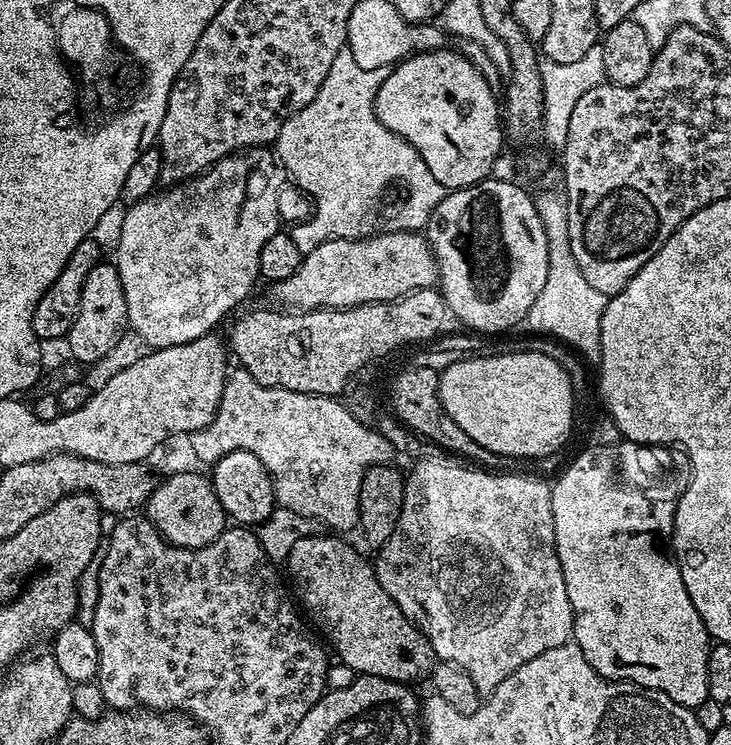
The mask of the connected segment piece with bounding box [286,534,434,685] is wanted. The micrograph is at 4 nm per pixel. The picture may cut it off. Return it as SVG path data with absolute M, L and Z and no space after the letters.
M317 534L314 536L307 536L306 538L302 538L302 542L294 542L294 550L290 550L290 554L288 555L288 559L286 561L286 567L288 567L288 576L292 579L292 584L296 587L296 596L295 599L299 601L301 600L304 603L303 611L306 613L308 611L307 619L317 624L318 627L324 631L323 639L327 641L329 640L332 643L331 651L334 653L336 651L335 659L339 661L339 663L345 664L346 666L350 666L353 670L353 673L359 674L361 676L377 676L378 678L386 678L387 680L397 680L400 684L411 685L413 683L412 680L420 680L429 675L434 667L434 653L432 647L430 646L430 642L424 637L423 632L420 631L419 628L416 627L412 621L406 618L406 614L402 614L402 610L400 607L396 605L396 600L394 598L390 598L390 594L386 594L386 590L382 590L382 586L378 582L378 578L376 577L376 569L370 563L370 560L367 560L366 557L363 556L362 553L359 552L356 548L351 548L350 545L347 544L347 539L341 538L336 534L324 534L328 536L323 536L323 534Z

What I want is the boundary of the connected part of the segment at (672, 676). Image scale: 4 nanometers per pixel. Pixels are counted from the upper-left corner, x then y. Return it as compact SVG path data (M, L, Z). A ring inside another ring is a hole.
M624 442L619 445L618 451L620 453L616 456L616 464L620 467L620 472L624 476L628 476L628 480L632 484L615 484L612 479L616 476L616 464L608 457L608 454L600 454L600 457L595 460L592 456L580 456L560 477L557 478L556 484L551 485L552 489L552 509L554 510L554 542L556 543L556 553L558 554L558 562L562 566L562 574L566 578L566 594L570 594L570 606L572 607L572 640L582 650L582 654L586 654L586 662L590 662L590 666L594 666L594 670L600 676L603 676L605 680L622 680L629 684L639 684L641 688L656 688L662 694L666 694L674 702L678 702L682 706L686 706L690 709L695 709L698 706L702 706L702 702L706 702L710 697L708 694L708 653L710 651L710 637L706 626L702 622L702 618L698 614L698 610L694 610L694 602L690 602L690 594L686 590L686 582L682 582L682 574L680 573L680 567L676 564L676 557L670 547L672 542L672 519L676 517L676 501L678 499L678 488L675 488L668 479L672 476L672 456L667 447L664 446L644 446L636 447L631 443Z

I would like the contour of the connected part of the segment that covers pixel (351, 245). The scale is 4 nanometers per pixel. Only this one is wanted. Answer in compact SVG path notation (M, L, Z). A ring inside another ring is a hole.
M377 231L358 240L334 238L322 242L322 246L304 253L298 270L294 270L290 278L271 285L275 303L298 312L353 308L400 300L411 292L433 287L438 280L438 265L432 247L419 231L403 231Z

